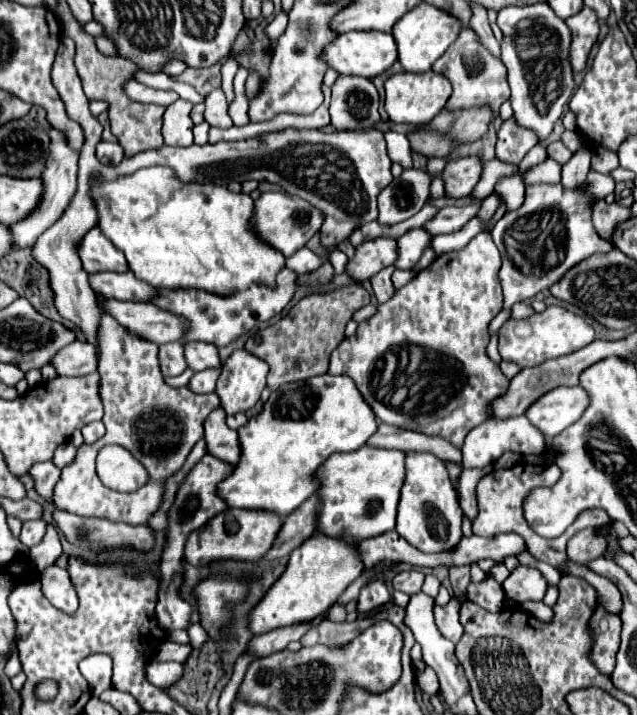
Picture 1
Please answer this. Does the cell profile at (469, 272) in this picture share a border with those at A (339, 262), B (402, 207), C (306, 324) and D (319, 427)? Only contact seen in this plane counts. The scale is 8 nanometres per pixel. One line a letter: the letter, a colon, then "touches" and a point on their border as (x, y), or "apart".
A: apart
B: apart
C: touches (332, 352)
D: touches (358, 390)

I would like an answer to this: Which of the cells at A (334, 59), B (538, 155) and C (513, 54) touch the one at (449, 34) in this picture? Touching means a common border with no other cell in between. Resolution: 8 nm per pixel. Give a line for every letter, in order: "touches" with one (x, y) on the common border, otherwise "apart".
A: touches (396, 45)
B: apart
C: apart

